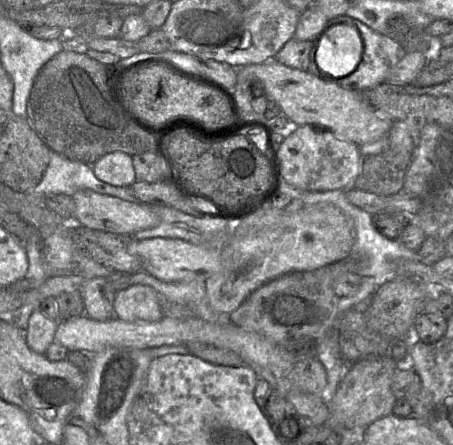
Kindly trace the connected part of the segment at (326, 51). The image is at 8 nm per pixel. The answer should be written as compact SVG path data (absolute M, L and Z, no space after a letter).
M328 25L316 43L316 63L329 79L353 73L361 62L364 44L359 31L351 25Z

